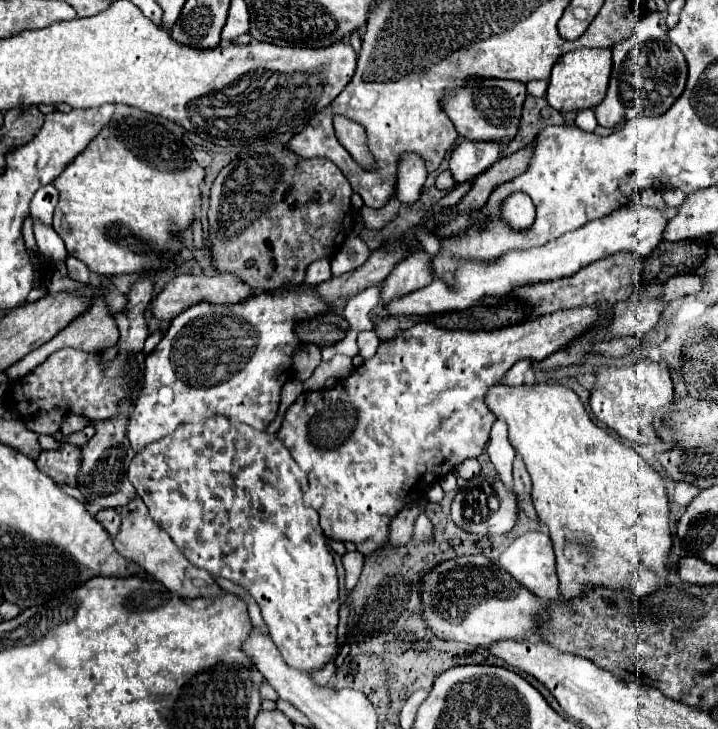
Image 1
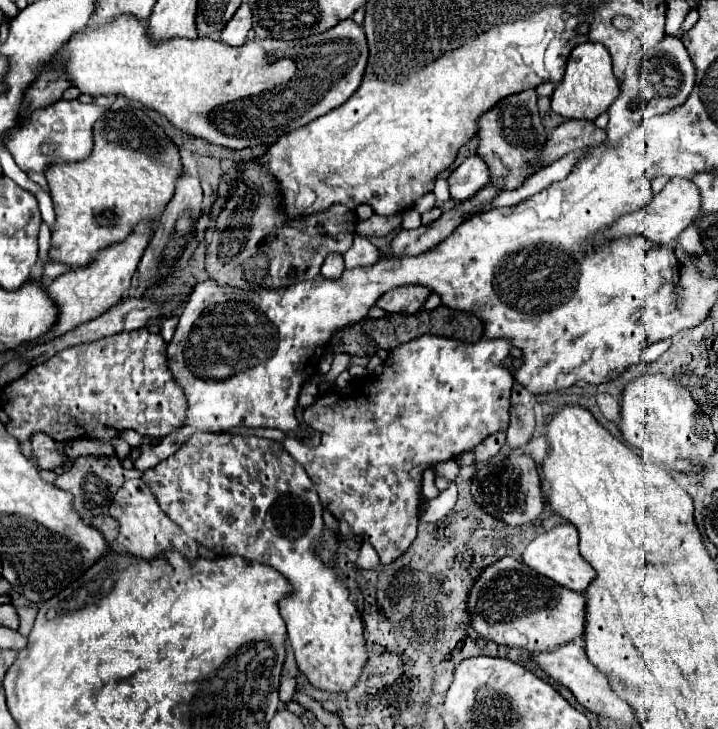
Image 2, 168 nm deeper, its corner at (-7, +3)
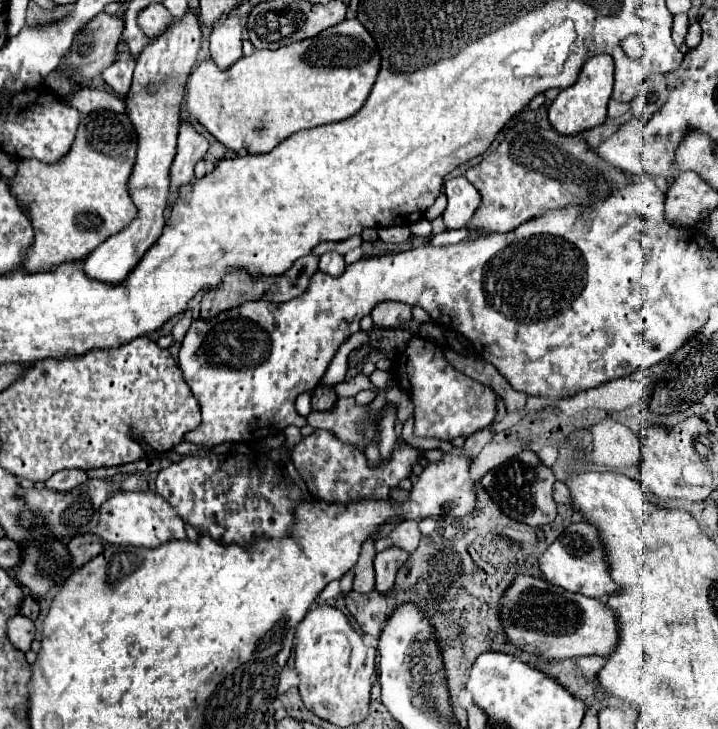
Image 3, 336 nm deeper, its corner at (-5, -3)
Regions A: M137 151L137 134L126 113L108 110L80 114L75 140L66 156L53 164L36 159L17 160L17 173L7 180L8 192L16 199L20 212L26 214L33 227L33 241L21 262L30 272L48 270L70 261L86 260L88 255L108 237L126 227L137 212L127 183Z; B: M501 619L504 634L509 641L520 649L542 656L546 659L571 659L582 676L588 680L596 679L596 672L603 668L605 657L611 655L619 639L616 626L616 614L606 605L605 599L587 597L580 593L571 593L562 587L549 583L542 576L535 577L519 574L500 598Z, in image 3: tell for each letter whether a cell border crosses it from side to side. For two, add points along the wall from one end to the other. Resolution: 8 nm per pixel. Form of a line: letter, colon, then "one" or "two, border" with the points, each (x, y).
A: one
B: two, border (604, 657), (601, 655), (585, 655), (573, 659)

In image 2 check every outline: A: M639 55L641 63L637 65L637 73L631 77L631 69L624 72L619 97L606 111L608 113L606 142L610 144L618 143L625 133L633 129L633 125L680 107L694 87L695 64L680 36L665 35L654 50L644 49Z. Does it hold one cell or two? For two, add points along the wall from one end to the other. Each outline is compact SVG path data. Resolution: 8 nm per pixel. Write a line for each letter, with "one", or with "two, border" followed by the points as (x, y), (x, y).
A: one

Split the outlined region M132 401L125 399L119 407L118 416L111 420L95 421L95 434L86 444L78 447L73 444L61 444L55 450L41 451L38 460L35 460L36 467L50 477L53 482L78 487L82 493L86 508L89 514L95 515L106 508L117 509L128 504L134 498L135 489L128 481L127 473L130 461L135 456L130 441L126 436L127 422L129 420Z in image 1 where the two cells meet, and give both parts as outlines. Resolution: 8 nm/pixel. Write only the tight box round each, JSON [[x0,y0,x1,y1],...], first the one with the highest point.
[[77,399,135,515],[36,444,80,487]]

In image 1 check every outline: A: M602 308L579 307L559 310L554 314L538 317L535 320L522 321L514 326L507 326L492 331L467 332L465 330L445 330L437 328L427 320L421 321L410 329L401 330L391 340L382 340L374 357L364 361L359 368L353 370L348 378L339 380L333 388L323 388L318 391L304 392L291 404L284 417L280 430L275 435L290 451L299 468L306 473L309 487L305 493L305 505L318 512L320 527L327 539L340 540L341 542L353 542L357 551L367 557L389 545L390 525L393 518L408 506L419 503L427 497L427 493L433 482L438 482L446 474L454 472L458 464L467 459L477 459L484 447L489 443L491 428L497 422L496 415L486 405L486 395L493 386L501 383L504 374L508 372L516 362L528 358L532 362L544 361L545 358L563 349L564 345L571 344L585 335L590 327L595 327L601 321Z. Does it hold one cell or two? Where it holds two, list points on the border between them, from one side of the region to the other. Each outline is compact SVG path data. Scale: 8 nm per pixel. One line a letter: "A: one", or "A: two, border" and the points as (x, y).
A: one

